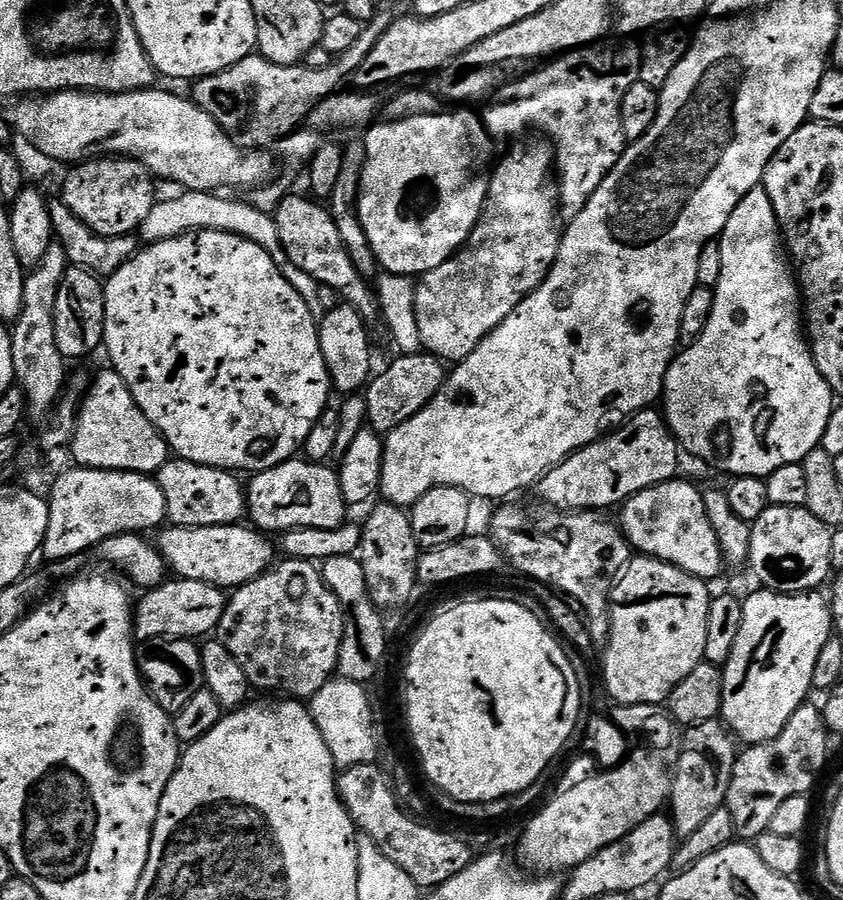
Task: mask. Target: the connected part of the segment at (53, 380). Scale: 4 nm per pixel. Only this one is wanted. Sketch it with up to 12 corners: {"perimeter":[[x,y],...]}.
{"perimeter":[[59,242],[25,275],[10,328],[15,383],[33,417],[66,387],[54,306],[69,267]]}

